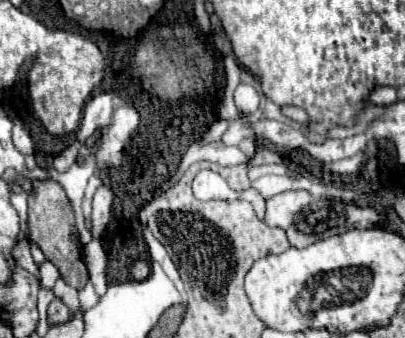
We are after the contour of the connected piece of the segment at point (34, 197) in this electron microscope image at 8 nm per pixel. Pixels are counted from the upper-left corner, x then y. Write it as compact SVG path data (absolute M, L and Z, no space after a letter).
M33 181L33 191L29 195L29 239L35 241L47 259L55 263L59 273L65 277L65 281L77 289L83 289L89 281L89 273L83 261L83 253L79 243L75 243L75 215L73 207L63 191L63 187L53 181Z

